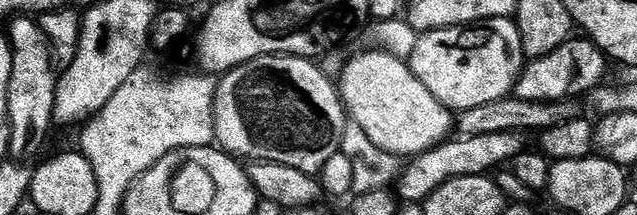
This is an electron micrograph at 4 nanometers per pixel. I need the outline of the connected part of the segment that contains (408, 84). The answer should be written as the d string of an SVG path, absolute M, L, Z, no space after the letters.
M366 51L360 57L355 57L348 63L343 71L343 78L338 78L337 88L340 97L343 98L343 108L347 111L347 116L350 120L357 123L357 127L361 127L361 131L365 131L365 135L369 135L369 139L385 152L389 152L396 157L396 159L410 159L418 157L420 153L427 153L430 149L436 149L438 145L443 144L448 140L453 133L453 113L447 106L442 105L438 99L429 91L429 87L425 87L425 83L421 83L421 79L417 79L417 75L413 75L410 64L407 61L399 61L388 53L380 53L378 51Z

